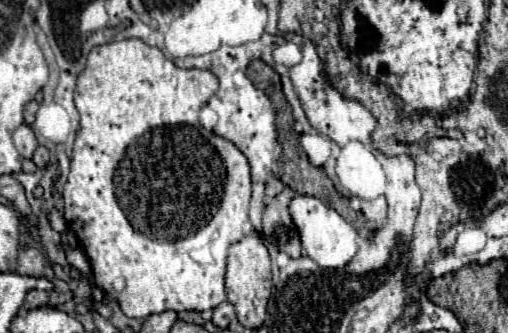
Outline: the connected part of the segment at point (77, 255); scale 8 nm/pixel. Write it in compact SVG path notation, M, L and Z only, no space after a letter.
M66 247L68 249L68 261L70 265L74 265L80 273L90 273L90 263L88 263L88 257L84 255L82 249L72 249L72 247Z

